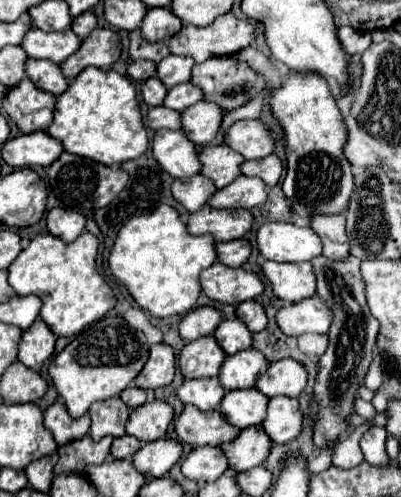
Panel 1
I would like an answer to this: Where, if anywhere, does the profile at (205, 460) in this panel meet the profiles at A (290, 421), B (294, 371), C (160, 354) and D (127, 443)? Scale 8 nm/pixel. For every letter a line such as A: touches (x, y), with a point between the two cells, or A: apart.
A: apart
B: apart
C: apart
D: apart

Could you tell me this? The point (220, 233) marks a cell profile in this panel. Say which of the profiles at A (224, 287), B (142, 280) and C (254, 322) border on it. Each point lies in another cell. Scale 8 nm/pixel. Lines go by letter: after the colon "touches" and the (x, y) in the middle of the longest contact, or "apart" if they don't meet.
A: apart
B: touches (199, 235)
C: apart

